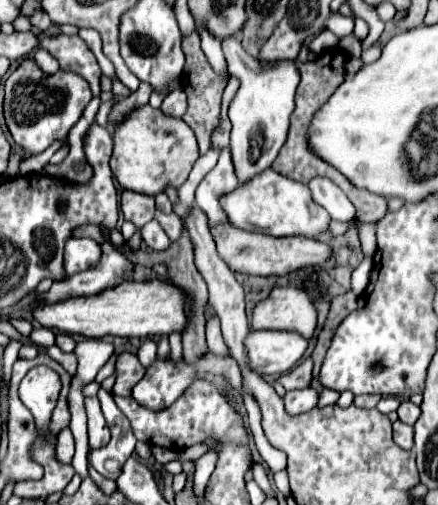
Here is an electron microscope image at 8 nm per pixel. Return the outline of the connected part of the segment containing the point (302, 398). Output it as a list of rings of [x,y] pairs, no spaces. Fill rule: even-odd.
[[[306,387],[306,389],[296,389],[296,391],[286,391],[284,395],[284,405],[286,405],[286,411],[290,415],[298,415],[298,413],[306,413],[310,409],[316,407],[318,403],[318,391],[312,389],[312,387]]]

